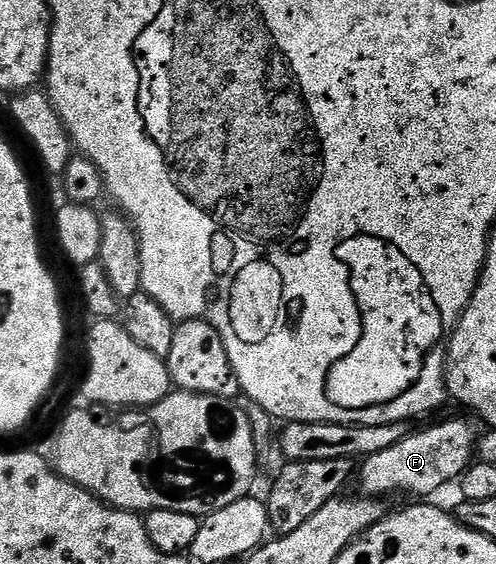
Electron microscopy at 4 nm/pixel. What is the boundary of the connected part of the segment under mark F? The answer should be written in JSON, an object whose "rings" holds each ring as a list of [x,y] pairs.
{"rings":[[[449,418],[438,426],[429,426],[426,430],[414,429],[399,444],[391,444],[391,448],[383,448],[383,452],[375,452],[375,456],[364,459],[359,466],[361,476],[360,493],[365,496],[385,496],[381,494],[433,494],[440,486],[448,482],[456,483],[461,475],[473,465],[477,454],[479,430],[476,430],[465,418]]]}

